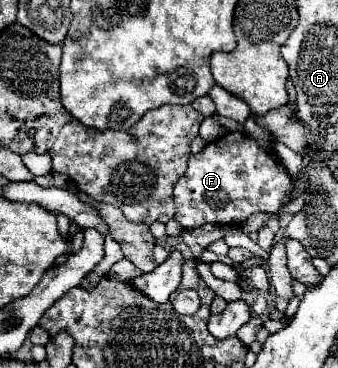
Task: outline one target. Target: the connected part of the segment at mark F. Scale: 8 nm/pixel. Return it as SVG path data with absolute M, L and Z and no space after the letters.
M243 131L229 133L213 143L209 143L201 153L189 157L189 167L185 175L175 185L175 205L177 205L177 223L183 229L197 229L205 223L213 225L241 225L253 213L277 213L281 199L289 191L291 179L281 165L269 151L261 149L253 137Z

